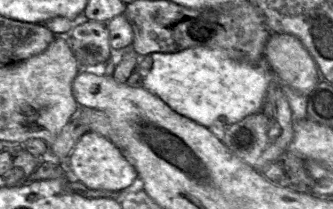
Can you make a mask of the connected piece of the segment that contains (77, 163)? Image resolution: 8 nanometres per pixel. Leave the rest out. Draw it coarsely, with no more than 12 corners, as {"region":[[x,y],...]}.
{"region":[[89,131],[68,169],[87,188],[135,188],[134,167],[109,139]]}

